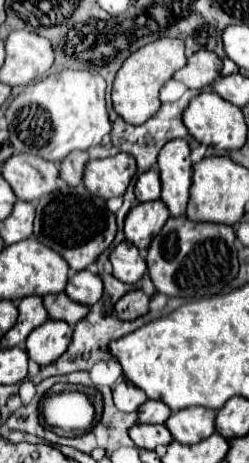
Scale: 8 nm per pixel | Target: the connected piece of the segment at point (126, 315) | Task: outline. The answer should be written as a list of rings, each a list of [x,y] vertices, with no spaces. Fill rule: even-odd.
[[[131,290],[115,304],[115,310],[121,320],[135,320],[149,312],[149,302],[151,298],[143,290]]]

